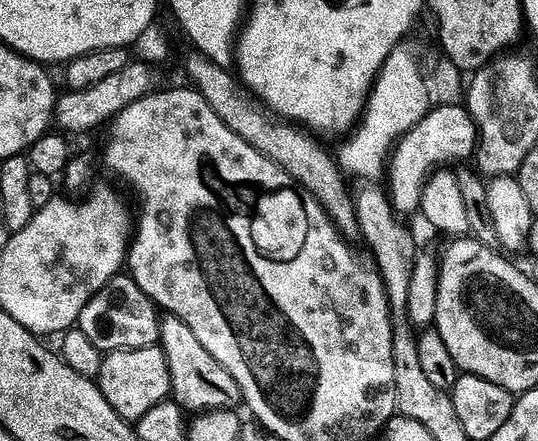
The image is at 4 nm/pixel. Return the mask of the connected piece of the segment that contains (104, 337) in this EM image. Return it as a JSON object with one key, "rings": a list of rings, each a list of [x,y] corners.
{"rings":[[[117,275],[111,277],[82,307],[82,315],[78,322],[78,328],[84,332],[86,339],[98,347],[102,354],[117,353],[118,351],[134,351],[135,349],[150,349],[159,342],[161,310],[138,287],[138,283],[131,275]]]}

